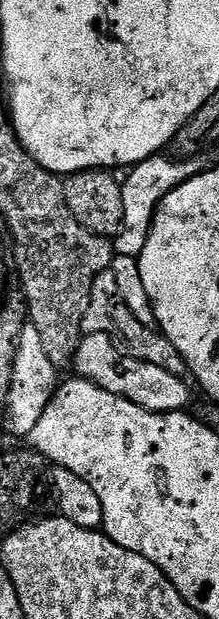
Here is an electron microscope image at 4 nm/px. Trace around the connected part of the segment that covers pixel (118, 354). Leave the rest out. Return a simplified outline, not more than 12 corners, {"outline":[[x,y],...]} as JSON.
{"outline":[[84,335],[74,375],[150,412],[182,412],[184,377]]}

